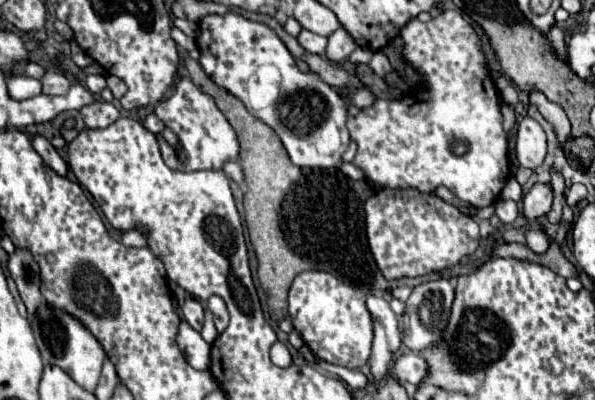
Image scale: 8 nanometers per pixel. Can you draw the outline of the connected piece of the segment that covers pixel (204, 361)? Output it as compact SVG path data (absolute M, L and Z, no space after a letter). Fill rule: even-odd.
M185 320L179 326L177 344L185 356L185 360L195 370L209 370L211 366L211 346L201 338L197 330L193 330Z

